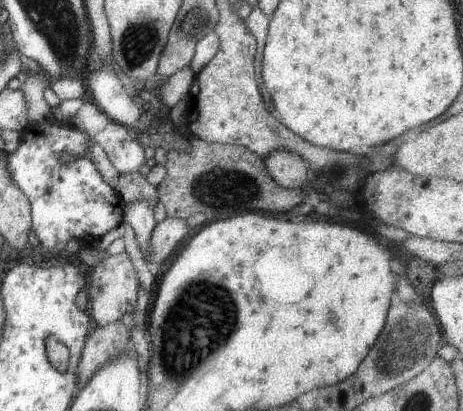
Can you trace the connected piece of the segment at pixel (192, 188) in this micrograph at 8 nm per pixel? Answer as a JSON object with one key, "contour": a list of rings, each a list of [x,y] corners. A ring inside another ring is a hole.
{"contour":[[[187,139],[191,145],[191,150],[187,153],[167,151],[165,160],[165,177],[156,186],[157,201],[165,208],[166,216],[181,220],[187,220],[195,213],[207,215],[210,221],[221,220],[223,218],[234,217],[245,212],[285,212],[294,211],[298,202],[305,202],[307,194],[302,191],[306,185],[304,183],[299,188],[281,188],[268,174],[264,166],[263,158],[250,152],[247,148],[228,143],[206,143],[199,139]]]}

